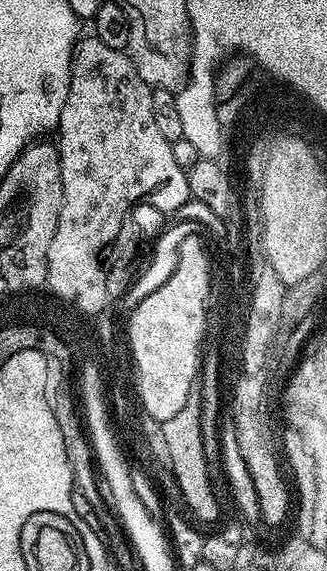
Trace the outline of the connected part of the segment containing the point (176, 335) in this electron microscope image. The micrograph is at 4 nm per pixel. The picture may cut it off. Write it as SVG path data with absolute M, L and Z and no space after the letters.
M192 232L180 244L176 272L152 296L144 296L135 308L133 340L139 370L142 370L142 387L137 391L137 399L149 416L171 418L184 405L184 400L188 400L188 388L192 388L200 374L208 296L208 246L198 232Z

